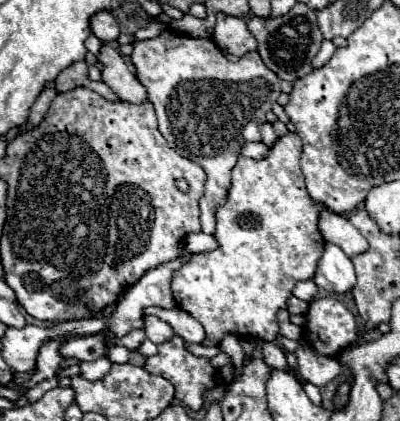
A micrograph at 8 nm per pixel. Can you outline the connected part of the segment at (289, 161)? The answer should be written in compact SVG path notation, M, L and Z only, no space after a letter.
M289 131L287 135L279 137L273 147L269 149L267 157L255 161L255 159L249 159L249 157L239 157L237 159L237 165L231 169L231 187L229 187L229 195L227 195L227 203L221 205L215 213L215 221L217 221L217 227L215 227L215 233L213 237L217 239L219 247L215 251L209 251L209 253L199 253L199 255L193 255L187 263L183 263L181 269L177 269L173 273L173 281L171 281L171 289L173 289L173 299L177 303L179 309L183 309L185 313L189 313L195 321L199 321L205 329L205 339L201 341L203 347L219 347L223 337L225 335L237 335L237 337L247 337L247 335L263 335L263 339L271 339L275 341L277 333L279 333L279 323L277 323L277 309L285 307L285 301L287 297L291 295L293 287L297 281L301 279L313 279L315 275L315 269L317 269L317 261L321 259L321 253L323 253L323 237L317 229L317 217L311 217L311 199L307 199L307 189L305 189L305 181L303 181L303 173L299 169L299 163L297 163L297 133Z

